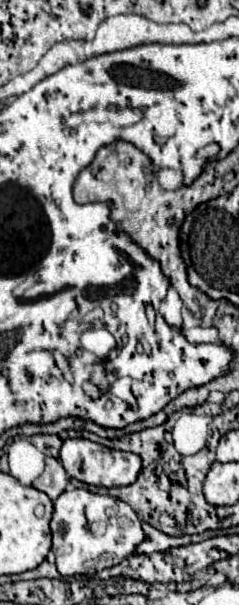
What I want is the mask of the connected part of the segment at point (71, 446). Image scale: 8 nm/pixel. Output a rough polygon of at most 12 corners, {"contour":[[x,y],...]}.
{"contour":[[68,438],[60,462],[68,476],[104,488],[132,484],[138,454]]}

